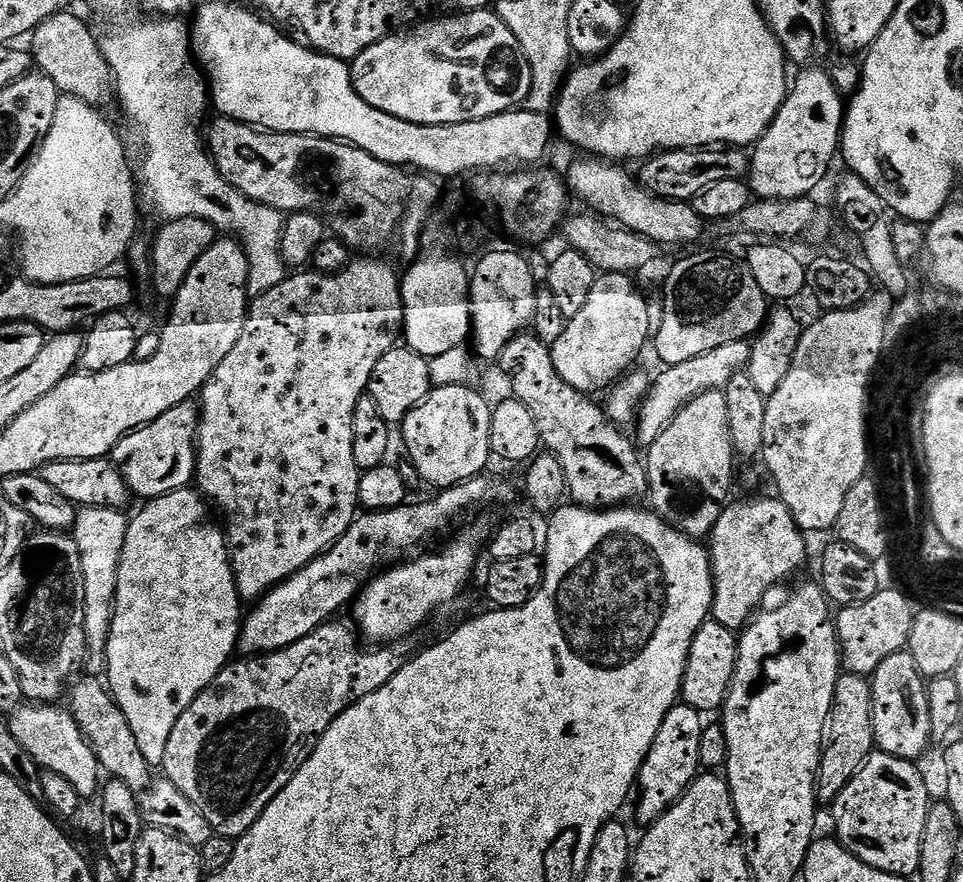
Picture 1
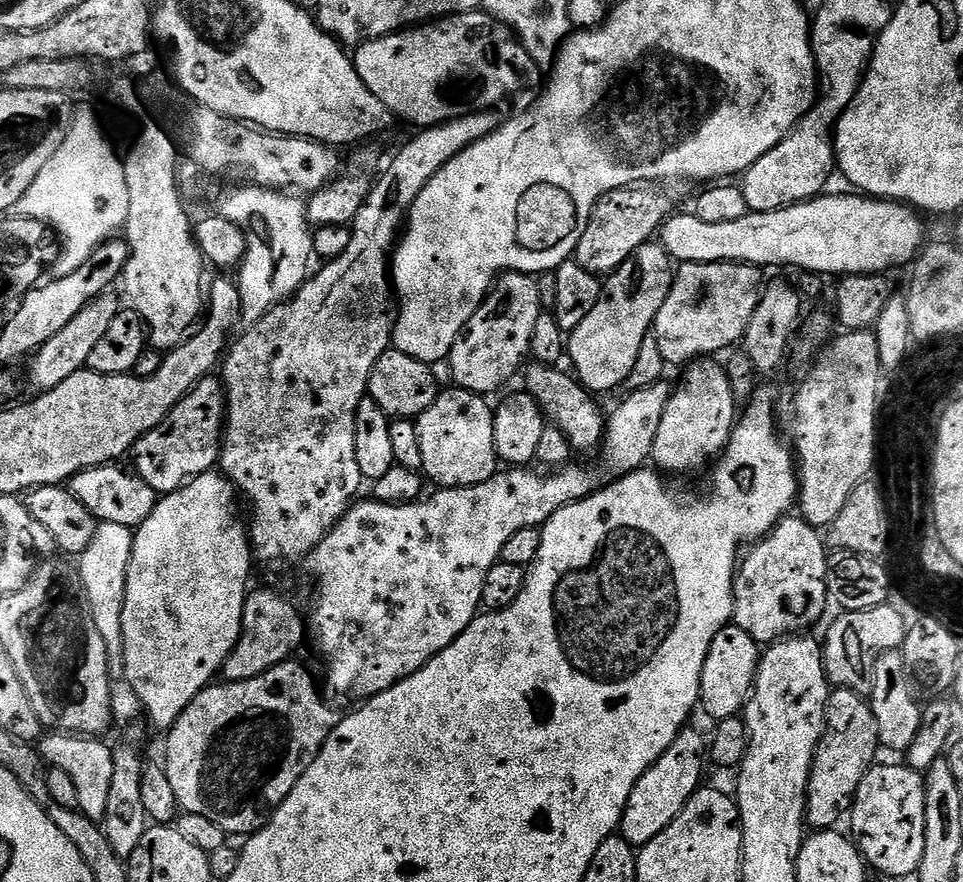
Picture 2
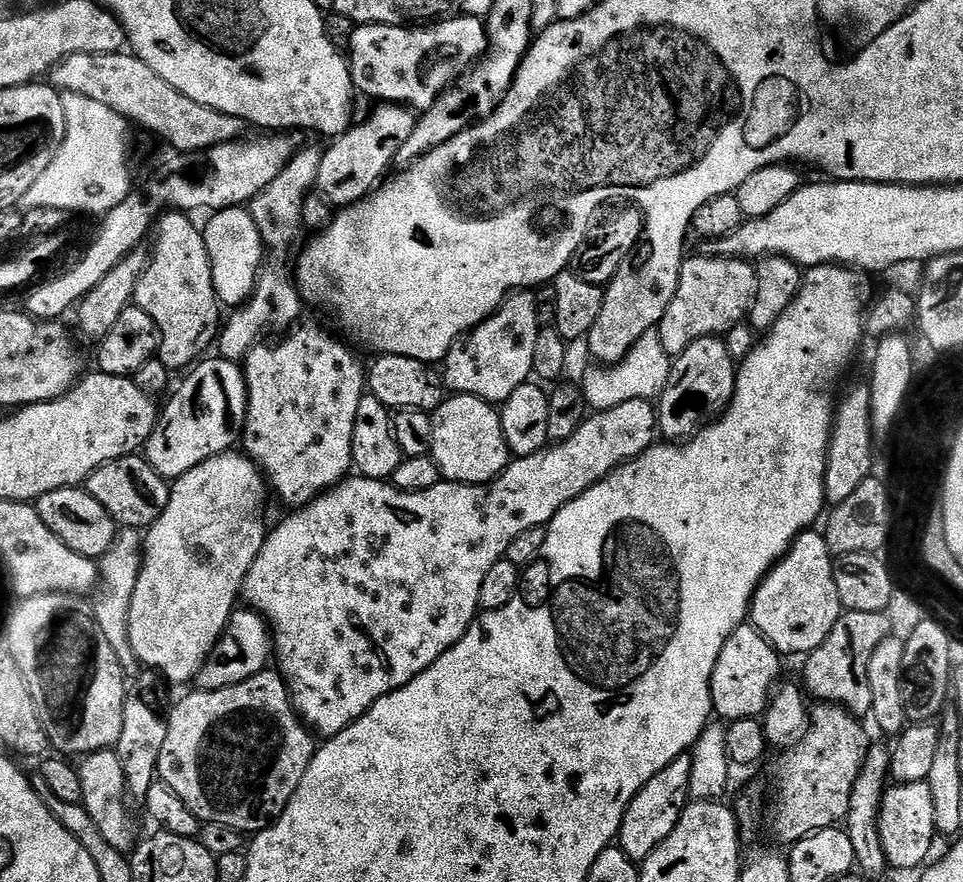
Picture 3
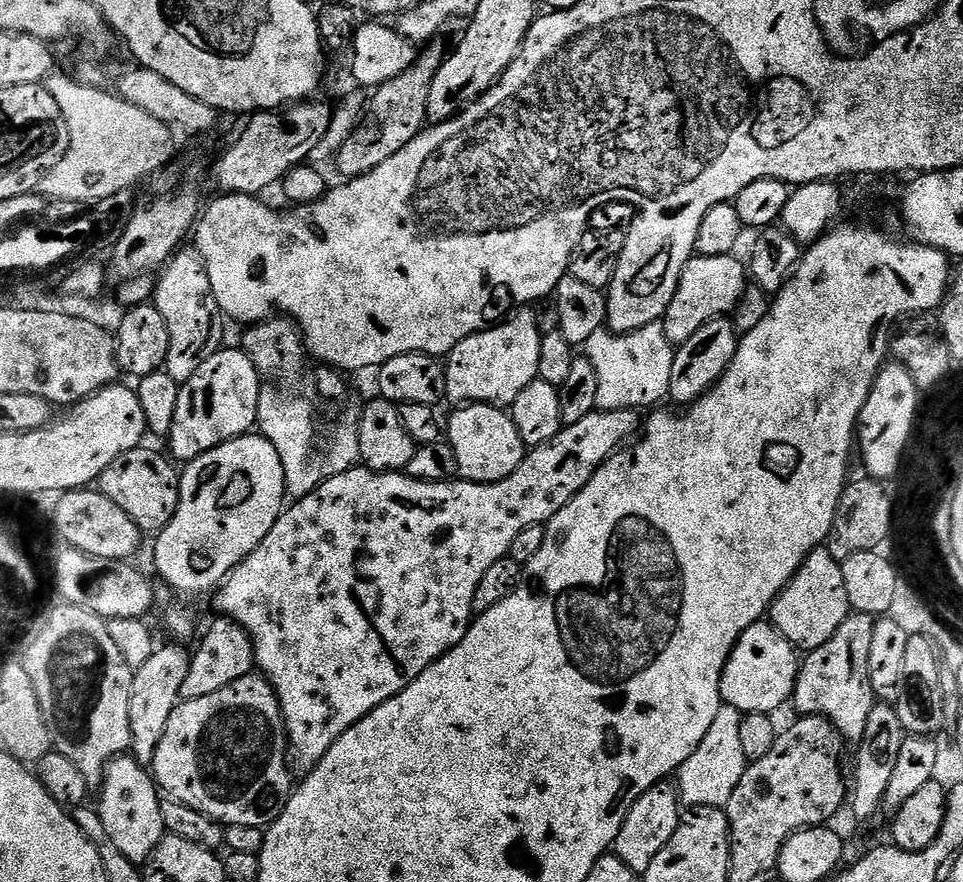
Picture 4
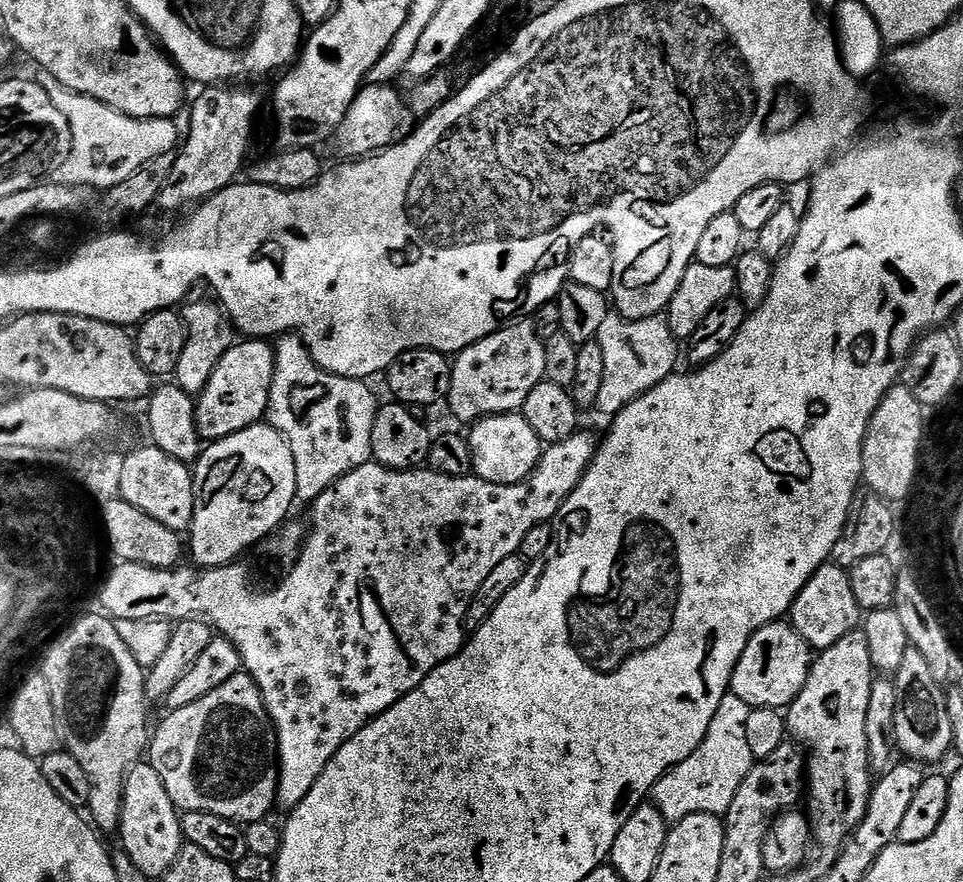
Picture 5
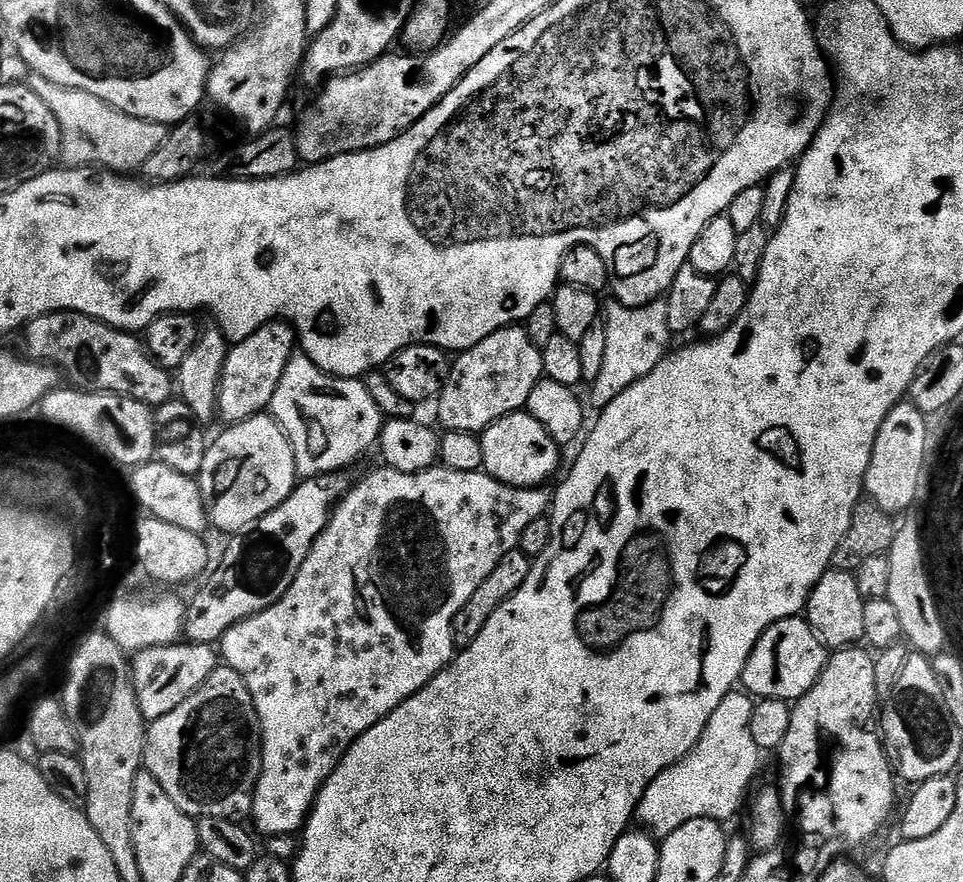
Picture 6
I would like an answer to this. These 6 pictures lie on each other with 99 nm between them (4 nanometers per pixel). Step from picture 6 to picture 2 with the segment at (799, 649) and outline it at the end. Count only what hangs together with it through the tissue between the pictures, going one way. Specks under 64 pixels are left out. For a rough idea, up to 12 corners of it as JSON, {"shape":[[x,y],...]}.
{"shape":[[724,628],[702,666],[700,704],[719,722],[748,703],[761,645]]}

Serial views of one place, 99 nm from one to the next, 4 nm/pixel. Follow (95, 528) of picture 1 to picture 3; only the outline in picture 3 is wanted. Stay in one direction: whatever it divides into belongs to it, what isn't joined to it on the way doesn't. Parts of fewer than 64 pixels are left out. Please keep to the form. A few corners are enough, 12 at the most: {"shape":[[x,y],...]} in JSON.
{"shape":[[120,528],[98,561],[94,615],[126,670],[138,664],[128,615],[141,529]]}

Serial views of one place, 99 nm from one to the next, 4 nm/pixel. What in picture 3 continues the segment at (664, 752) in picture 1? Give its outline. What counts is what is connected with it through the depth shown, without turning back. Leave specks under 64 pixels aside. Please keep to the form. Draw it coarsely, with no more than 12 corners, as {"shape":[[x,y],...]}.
{"shape":[[692,757],[674,758],[630,802],[619,848],[643,862],[690,803]]}

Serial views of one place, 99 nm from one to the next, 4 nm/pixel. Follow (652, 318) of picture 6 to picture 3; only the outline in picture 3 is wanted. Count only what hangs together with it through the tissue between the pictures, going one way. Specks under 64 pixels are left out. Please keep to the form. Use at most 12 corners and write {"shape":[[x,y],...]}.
{"shape":[[657,329],[614,365],[580,378],[585,405],[605,412],[657,399],[672,369]]}

